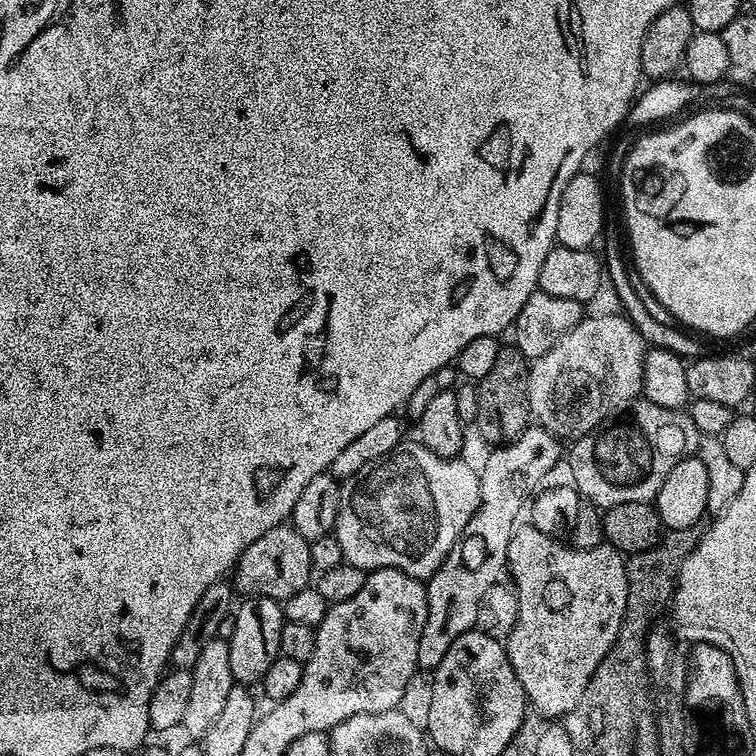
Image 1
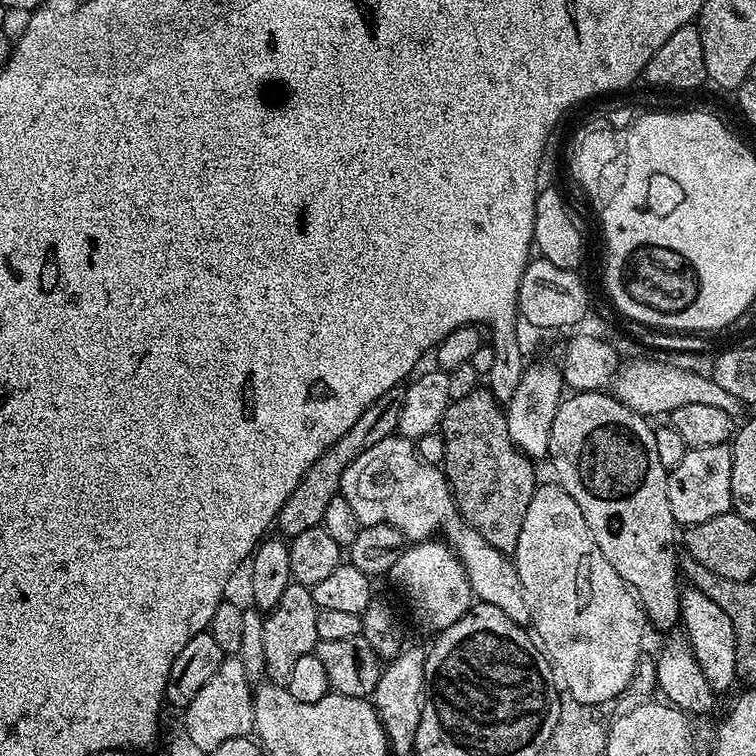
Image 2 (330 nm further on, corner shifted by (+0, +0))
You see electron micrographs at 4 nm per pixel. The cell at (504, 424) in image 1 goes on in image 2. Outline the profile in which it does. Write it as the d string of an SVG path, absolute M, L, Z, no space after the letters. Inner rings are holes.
M477 386L466 398L448 405L438 429L444 439L442 471L452 487L460 516L490 544L505 554L515 553L526 506L538 487L536 468L510 438L506 412L495 392Z

